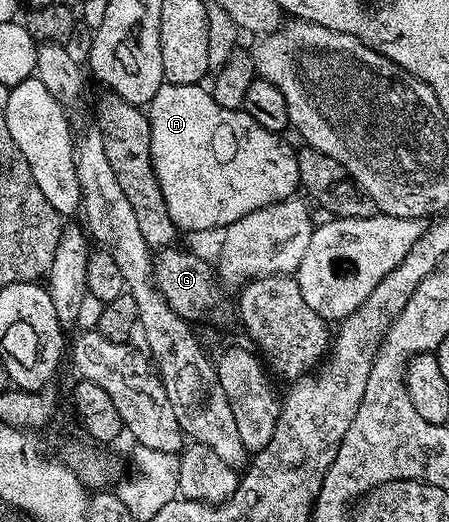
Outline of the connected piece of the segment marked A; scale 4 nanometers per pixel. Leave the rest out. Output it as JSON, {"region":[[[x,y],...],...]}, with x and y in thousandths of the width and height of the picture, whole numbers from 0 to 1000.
{"region":[[[367,155],[336,188],[327,228],[336,234],[336,314],[367,377],[367,400],[376,400],[376,416],[401,444],[486,444],[519,431],[519,423],[537,423],[546,408],[650,379],[668,364],[661,295],[653,282],[648,289],[630,262],[572,239],[548,213],[483,201],[459,165]]]}

